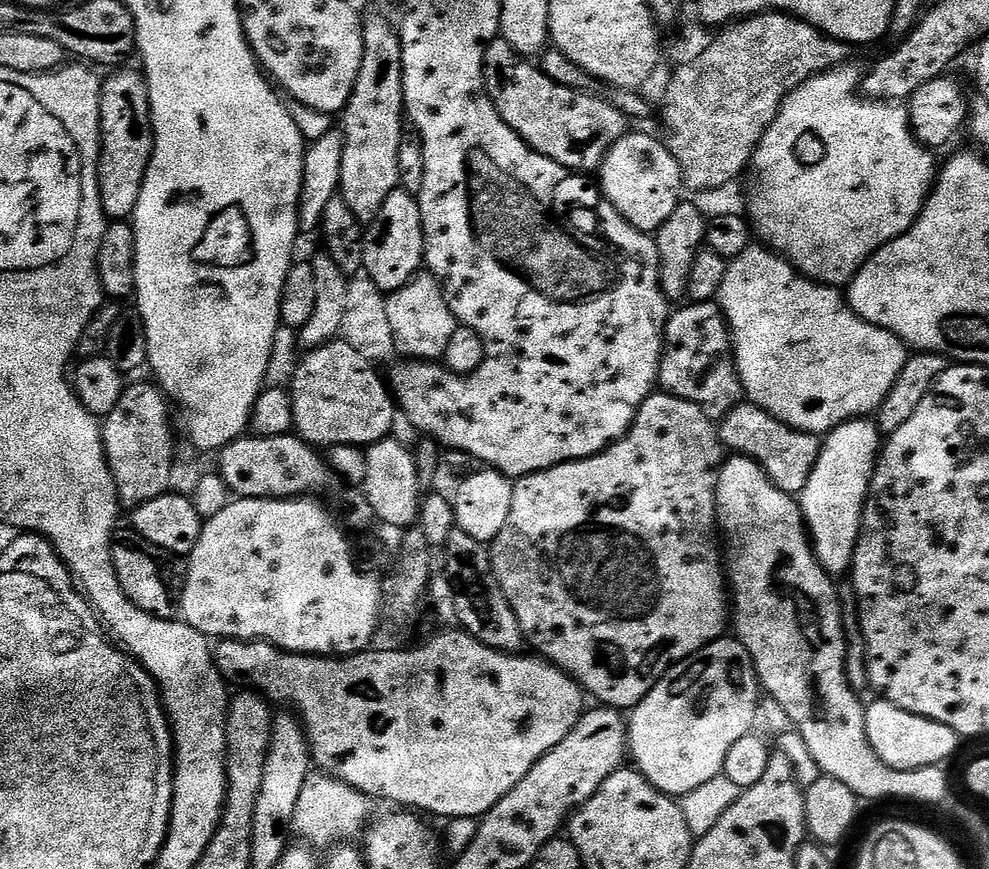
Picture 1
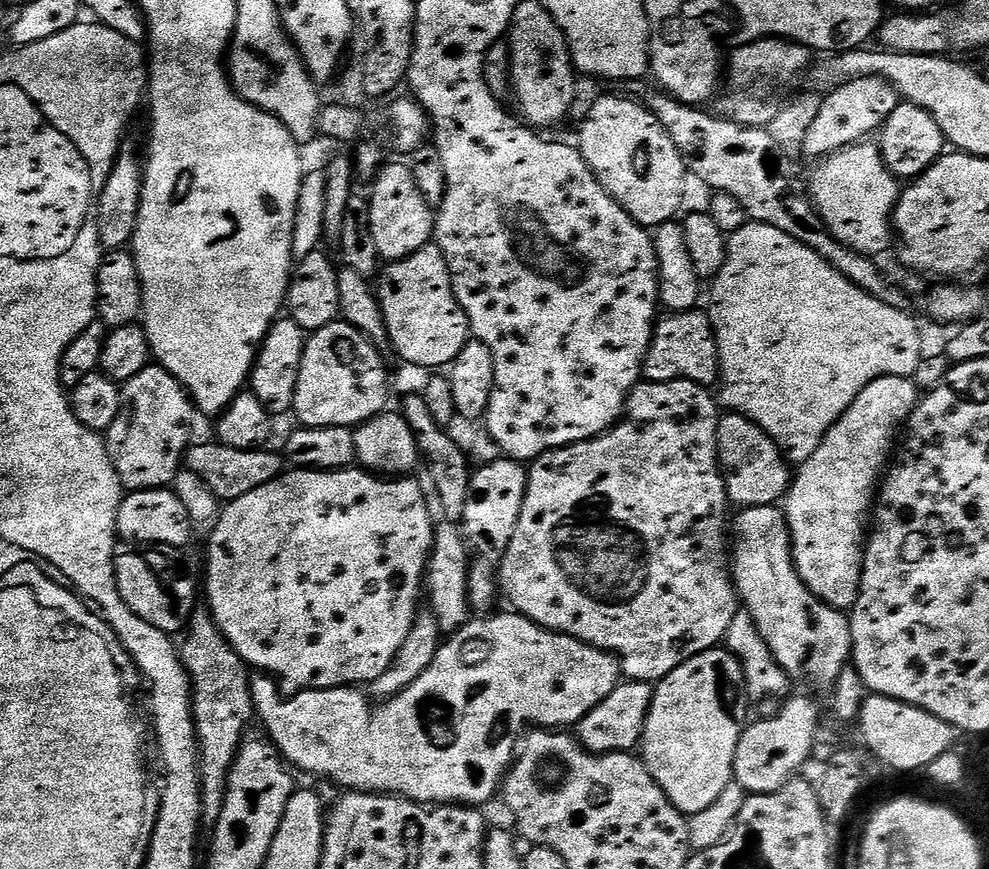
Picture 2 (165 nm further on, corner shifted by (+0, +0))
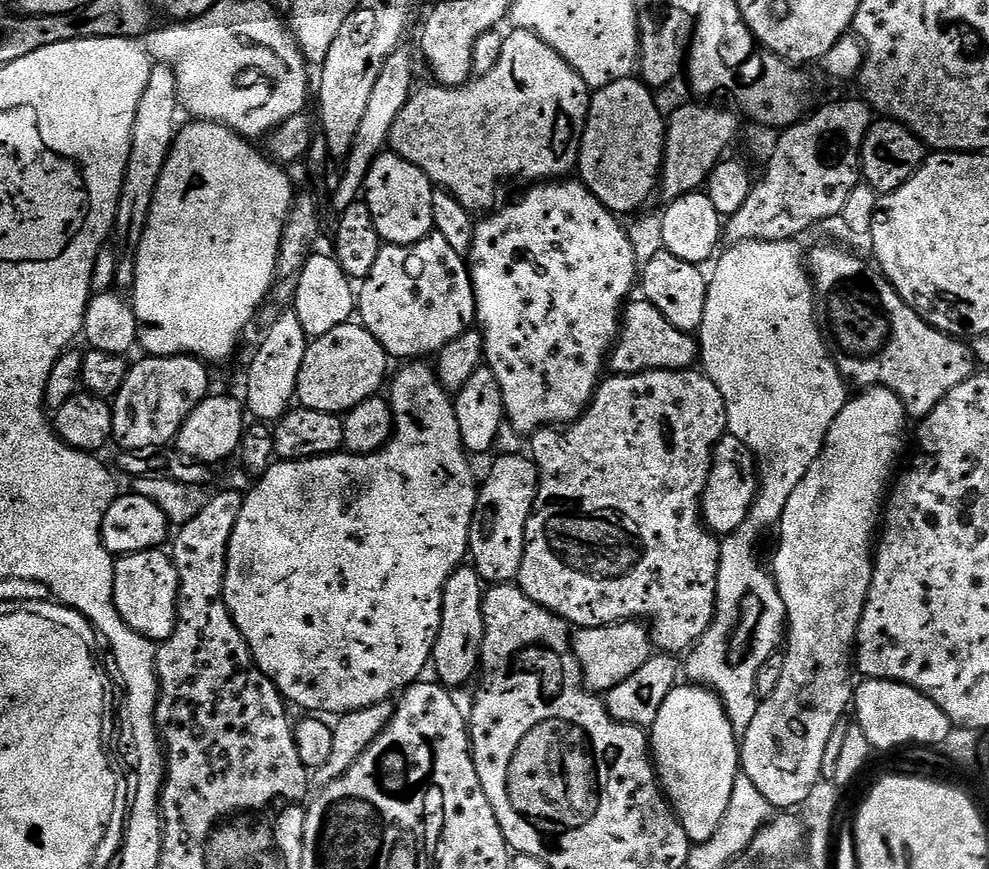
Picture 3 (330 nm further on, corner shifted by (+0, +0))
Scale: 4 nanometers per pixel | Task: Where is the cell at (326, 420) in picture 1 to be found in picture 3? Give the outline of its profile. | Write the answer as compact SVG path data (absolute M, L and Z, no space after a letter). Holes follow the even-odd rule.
M356 322L343 324L330 330L330 334L317 336L309 343L302 361L301 373L298 374L295 399L302 408L347 414L351 408L366 402L371 396L377 395L381 391L384 375L388 372L388 363L390 363L388 353L363 326Z

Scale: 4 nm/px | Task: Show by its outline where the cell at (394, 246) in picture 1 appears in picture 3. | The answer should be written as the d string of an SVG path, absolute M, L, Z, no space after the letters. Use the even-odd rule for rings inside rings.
M391 150L377 158L368 171L362 200L367 204L370 214L374 214L374 226L378 226L378 234L384 244L413 244L432 235L433 191L432 179L418 170L418 166L406 162L406 158Z

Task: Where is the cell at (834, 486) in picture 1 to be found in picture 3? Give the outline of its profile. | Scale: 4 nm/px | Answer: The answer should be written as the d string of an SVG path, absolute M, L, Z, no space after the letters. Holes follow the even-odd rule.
M870 388L856 395L853 395L848 403L845 404L844 409L838 414L838 418L834 418L834 422L828 431L826 442L822 446L822 450L818 454L814 466L810 466L806 478L802 478L802 482L798 482L798 490L794 490L794 494L790 496L790 502L786 502L786 510L782 514L778 525L780 545L776 548L776 557L773 558L772 564L770 563L770 571L776 577L776 585L784 603L786 648L788 644L788 652L785 651L783 653L782 682L778 682L778 690L774 690L774 694L763 697L759 701L754 722L750 722L743 731L742 743L740 744L740 762L743 775L748 780L754 782L754 786L758 786L758 790L772 803L776 810L796 810L807 803L809 800L808 795L814 789L815 784L822 780L823 754L826 752L826 744L830 739L830 734L833 733L834 726L837 726L840 720L845 719L846 713L844 711L847 708L849 711L850 705L853 703L853 652L856 646L856 635L858 634L858 626L862 618L862 610L866 606L868 591L872 585L874 537L878 532L878 521L882 516L882 505L885 503L886 493L889 491L890 481L893 479L892 467L895 466L896 459L900 456L900 447L904 444L904 420L906 421L904 402L898 399L888 388Z

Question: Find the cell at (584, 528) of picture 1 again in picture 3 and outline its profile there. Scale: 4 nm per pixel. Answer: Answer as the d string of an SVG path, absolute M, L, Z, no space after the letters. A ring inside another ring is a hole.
M700 370L643 372L633 376L612 374L609 377L609 380L608 377L601 379L599 388L592 395L592 403L579 420L567 426L542 428L531 437L530 456L540 469L540 489L536 492L536 501L526 526L526 546L518 586L531 600L538 602L538 606L550 610L577 629L601 628L607 624L619 624L622 620L639 621L644 618L640 616L649 616L656 620L656 625L650 628L653 645L668 654L684 654L699 644L716 613L720 540L708 530L702 519L702 501L712 469L712 451L726 435L726 406L716 383Z

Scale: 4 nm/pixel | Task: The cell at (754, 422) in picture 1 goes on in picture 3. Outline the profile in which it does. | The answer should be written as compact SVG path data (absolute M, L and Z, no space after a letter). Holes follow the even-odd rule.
M724 435L712 451L712 469L702 501L702 519L708 530L720 538L736 532L750 514L757 487L758 469L751 450L738 438Z

